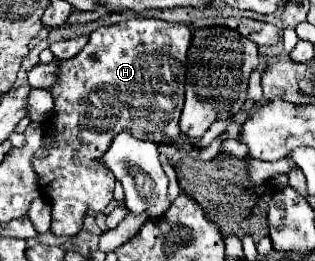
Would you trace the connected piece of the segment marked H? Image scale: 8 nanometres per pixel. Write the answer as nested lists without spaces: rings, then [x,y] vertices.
[[[135,18],[119,22],[113,26],[97,28],[87,46],[69,60],[59,62],[59,82],[49,90],[55,100],[51,126],[57,134],[57,146],[49,152],[47,158],[41,158],[37,152],[33,158],[35,172],[39,174],[41,192],[49,196],[51,204],[51,232],[55,236],[75,236],[83,228],[85,214],[99,214],[113,202],[115,176],[109,170],[99,166],[99,154],[107,150],[111,138],[119,130],[127,130],[137,138],[159,140],[171,134],[179,134],[179,116],[183,108],[183,86],[185,86],[185,64],[187,50],[191,44],[191,26],[173,24],[157,18]]]

